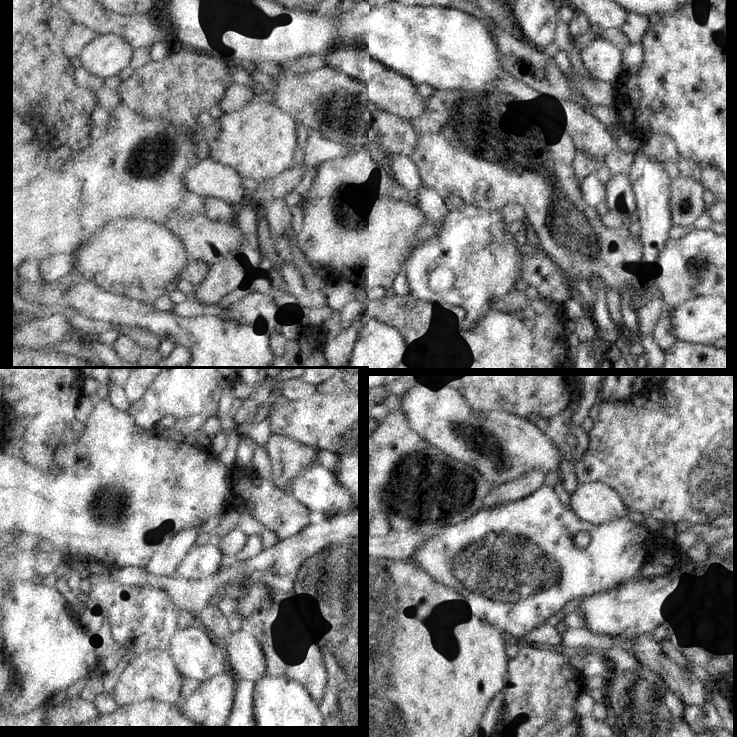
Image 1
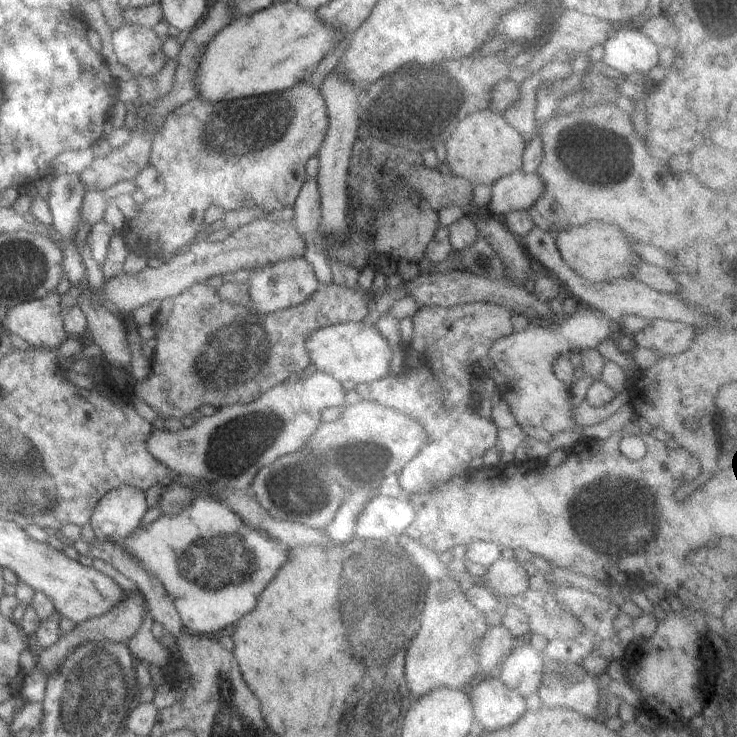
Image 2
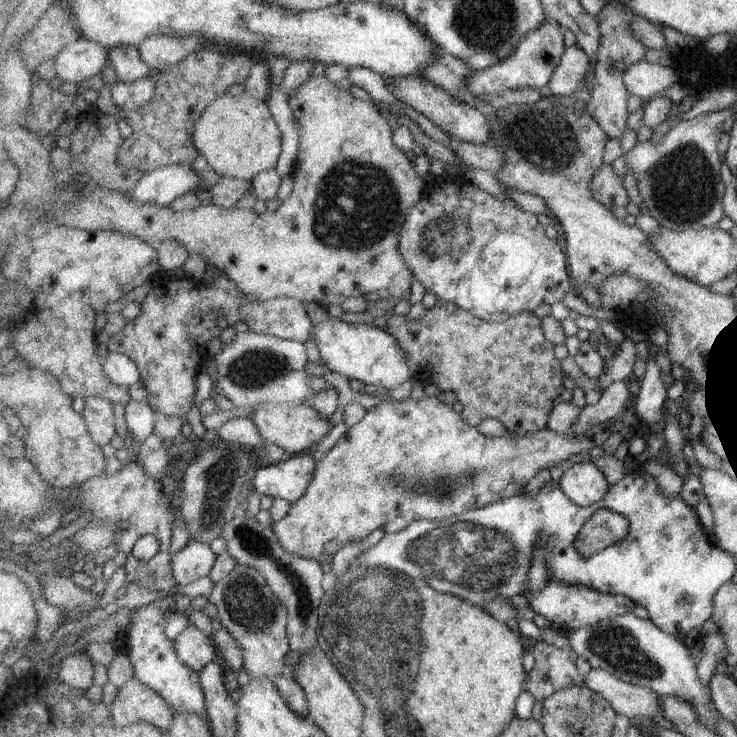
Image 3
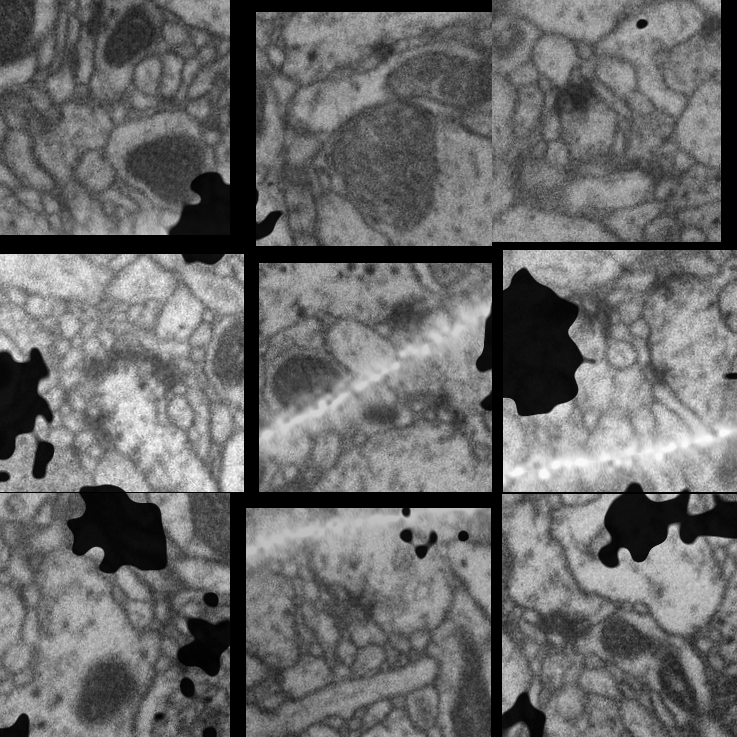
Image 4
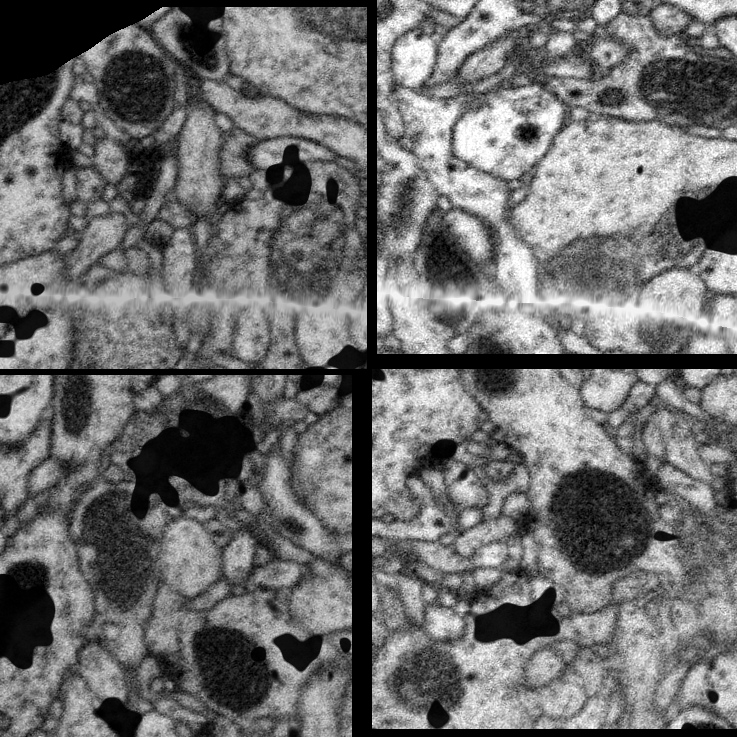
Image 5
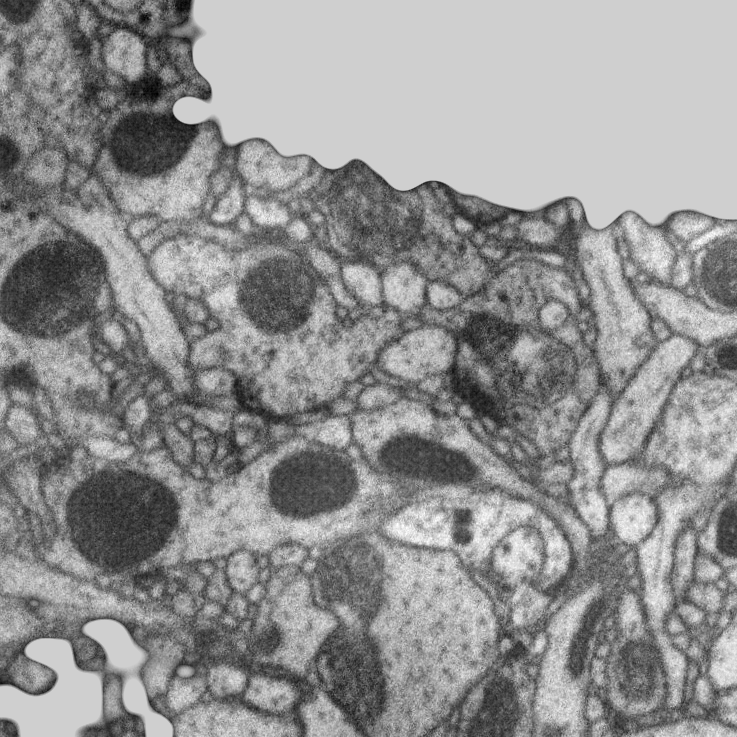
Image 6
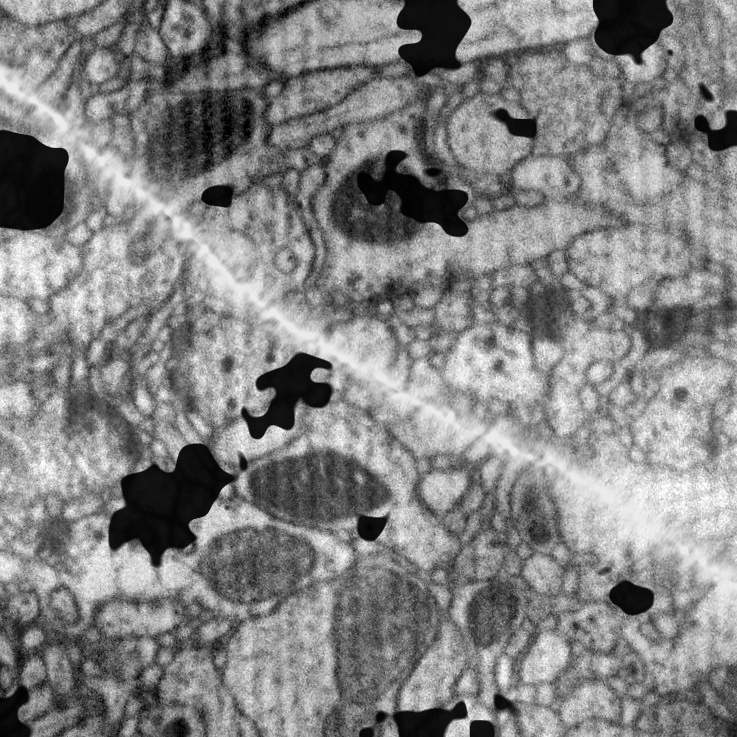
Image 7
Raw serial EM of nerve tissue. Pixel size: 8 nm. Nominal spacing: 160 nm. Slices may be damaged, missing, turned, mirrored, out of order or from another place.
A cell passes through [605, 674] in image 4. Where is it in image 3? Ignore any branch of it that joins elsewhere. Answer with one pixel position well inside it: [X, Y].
[628, 699]

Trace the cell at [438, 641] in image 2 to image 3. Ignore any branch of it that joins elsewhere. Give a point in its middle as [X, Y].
[333, 705]

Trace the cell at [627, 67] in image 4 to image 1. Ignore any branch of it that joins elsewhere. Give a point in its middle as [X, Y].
[143, 30]

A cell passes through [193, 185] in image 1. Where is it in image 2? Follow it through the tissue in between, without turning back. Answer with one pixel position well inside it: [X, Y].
[514, 193]

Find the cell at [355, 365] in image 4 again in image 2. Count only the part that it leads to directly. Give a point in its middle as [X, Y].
[358, 353]

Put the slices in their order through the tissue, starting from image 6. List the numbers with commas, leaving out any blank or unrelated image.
6, 5, 2, 1, 7, 3, 4

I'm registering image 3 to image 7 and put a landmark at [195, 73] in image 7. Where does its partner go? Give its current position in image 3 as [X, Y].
[534, 78]

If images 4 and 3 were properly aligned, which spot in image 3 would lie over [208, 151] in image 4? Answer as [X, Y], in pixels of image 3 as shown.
[706, 165]

